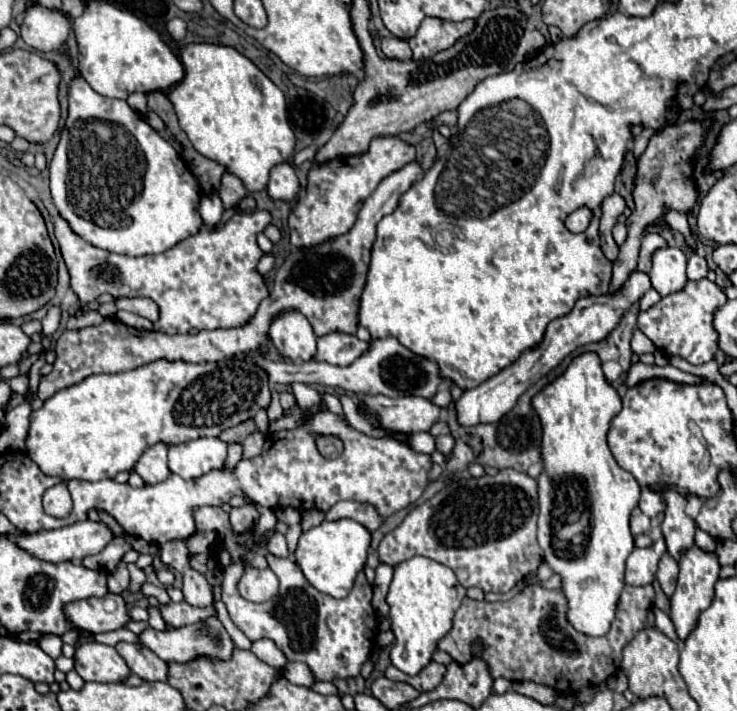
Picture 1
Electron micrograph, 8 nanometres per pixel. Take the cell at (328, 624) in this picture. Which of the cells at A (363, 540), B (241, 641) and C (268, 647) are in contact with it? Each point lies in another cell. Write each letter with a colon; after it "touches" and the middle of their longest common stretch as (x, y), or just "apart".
A: touches (322, 591)
B: touches (234, 623)
C: touches (275, 645)

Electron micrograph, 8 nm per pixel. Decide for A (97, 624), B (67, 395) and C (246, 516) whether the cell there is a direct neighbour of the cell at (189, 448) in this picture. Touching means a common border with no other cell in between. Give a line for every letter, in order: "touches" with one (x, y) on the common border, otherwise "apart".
A: apart
B: touches (192, 439)
C: apart

